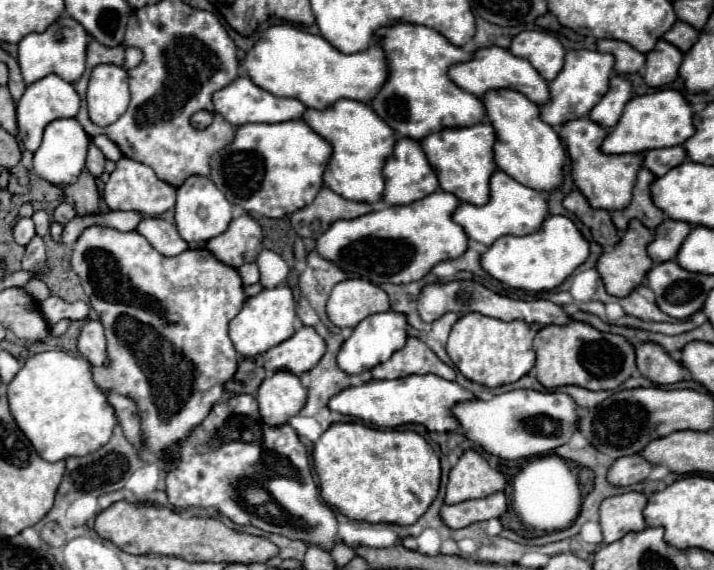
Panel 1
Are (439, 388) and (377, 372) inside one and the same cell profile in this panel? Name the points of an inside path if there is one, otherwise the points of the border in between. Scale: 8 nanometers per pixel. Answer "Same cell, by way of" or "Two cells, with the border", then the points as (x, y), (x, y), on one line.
Two cells, with the border (373, 379), (392, 380), (401, 379), (402, 377), (407, 377), (408, 375), (434, 374), (438, 375), (438, 377), (443, 377), (448, 381), (455, 380)

